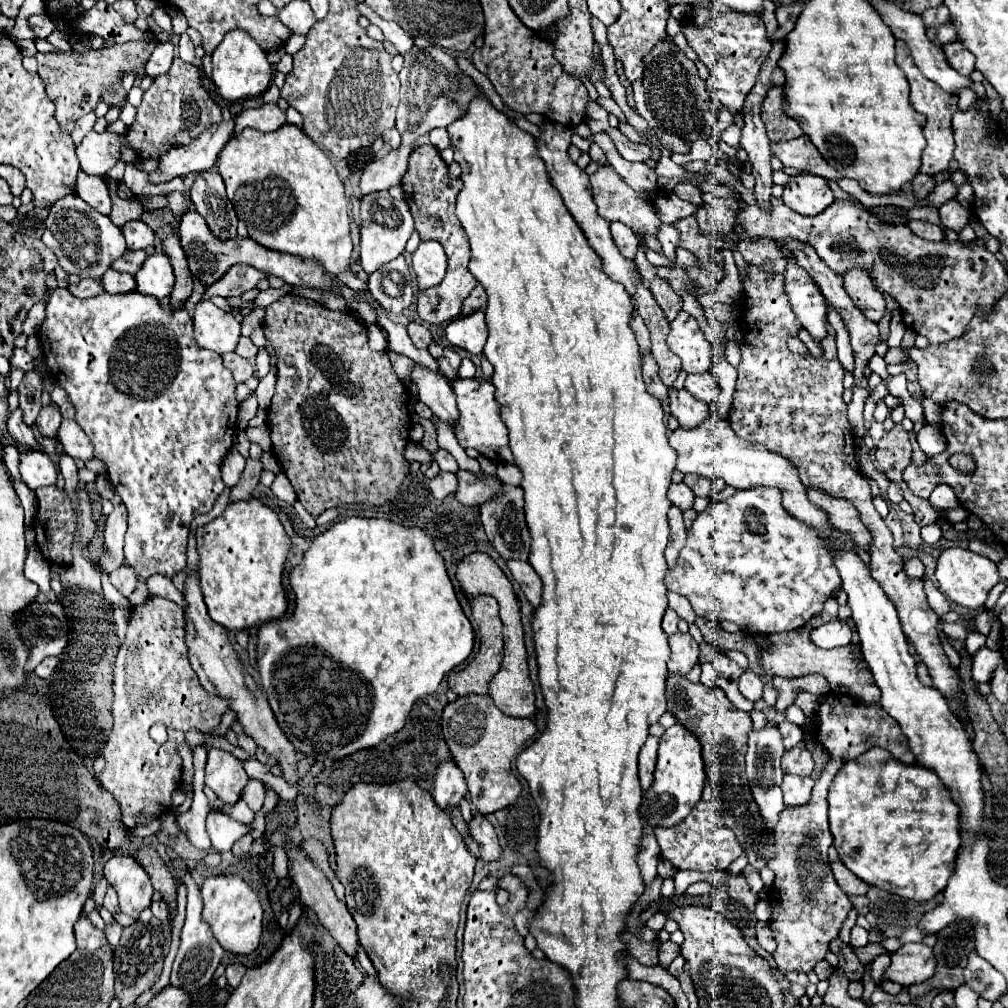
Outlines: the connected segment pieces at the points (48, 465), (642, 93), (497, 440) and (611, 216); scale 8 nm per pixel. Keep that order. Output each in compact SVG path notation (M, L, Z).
M21 452L19 474L21 474L21 480L31 490L41 486L51 486L57 482L55 462L51 462L49 456L43 452Z
M641 81L632 83L635 106L638 113L646 120L649 128L664 130L663 126L654 118L646 103L646 90Z
M467 378L467 380L453 380L451 384L455 398L457 398L457 410L459 418L453 424L453 434L459 440L463 448L475 448L479 454L487 456L491 462L513 462L511 450L509 450L509 438L507 438L507 426L499 420L499 404L495 404L493 398L493 384L485 378Z
M601 166L595 174L589 176L591 180L591 188L593 188L593 200L599 208L599 214L609 220L609 222L623 222L627 224L637 236L643 236L645 234L655 234L657 228L659 228L659 218L655 214L655 206L651 202L651 196L653 192L635 192L633 188L629 188L621 178L619 174L611 168L611 166Z

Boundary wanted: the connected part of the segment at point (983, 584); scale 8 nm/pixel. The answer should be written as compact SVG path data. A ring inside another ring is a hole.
M953 546L953 548L947 548L941 552L941 556L937 560L935 578L939 580L939 590L945 596L949 596L949 600L953 600L969 610L977 610L977 608L985 606L985 600L987 600L991 588L1001 580L995 562L991 562L989 558L975 554L967 548L961 548L961 546Z

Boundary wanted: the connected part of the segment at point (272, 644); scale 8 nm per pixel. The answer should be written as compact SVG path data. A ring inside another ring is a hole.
M357 516L337 522L313 540L313 544L309 546L309 550L303 556L303 562L289 572L289 584L291 584L291 590L295 592L293 618L265 622L259 628L257 668L261 674L261 686L265 690L269 706L277 718L279 728L289 738L289 742L295 746L295 750L303 752L307 758L341 760L345 756L351 756L357 750L373 748L379 742L383 742L387 736L397 734L403 728L413 704L421 696L433 694L441 682L441 676L445 676L455 666L459 666L473 650L475 634L473 634L471 622L465 618L465 614L455 598L453 584L447 576L443 558L435 552L429 536L421 528L405 528L405 526L397 526L383 518L357 518Z

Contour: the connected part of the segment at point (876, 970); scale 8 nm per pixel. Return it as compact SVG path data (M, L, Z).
M879 954L875 960L873 960L873 980L875 984L881 984L883 982L883 968L889 964L889 954Z

